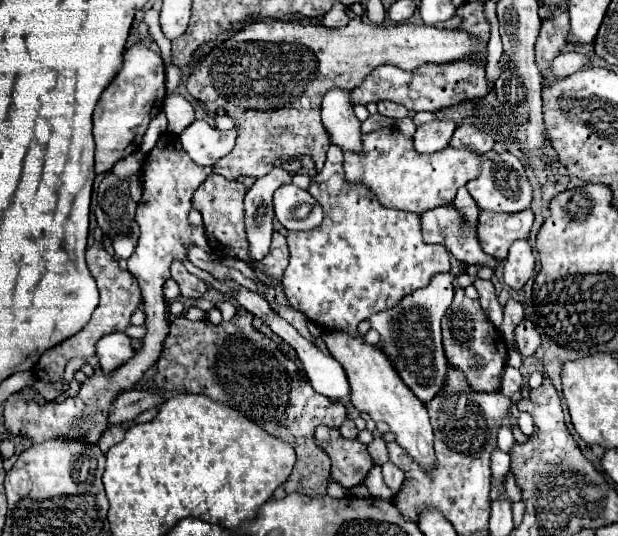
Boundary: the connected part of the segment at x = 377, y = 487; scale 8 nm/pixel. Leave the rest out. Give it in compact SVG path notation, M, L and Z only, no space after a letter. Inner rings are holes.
M374 464L372 470L368 472L368 478L364 480L364 484L368 486L368 490L372 492L372 496L376 498L384 498L384 500L392 500L392 492L388 490L388 486L384 484L382 480L382 472L380 472L380 466Z

